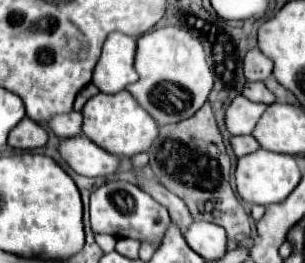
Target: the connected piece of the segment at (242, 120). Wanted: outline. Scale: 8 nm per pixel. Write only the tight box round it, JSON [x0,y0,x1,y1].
[225,96,267,136]

